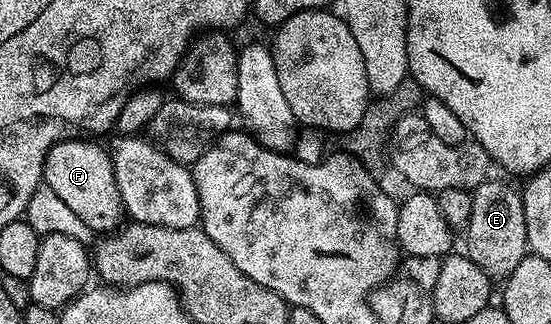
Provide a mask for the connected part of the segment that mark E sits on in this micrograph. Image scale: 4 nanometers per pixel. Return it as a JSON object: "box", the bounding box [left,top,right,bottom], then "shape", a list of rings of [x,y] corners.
{"box":[465,182,529,280],"shape":[[[482,182],[471,191],[473,200],[473,216],[469,216],[469,224],[465,231],[467,257],[488,274],[492,280],[504,280],[510,276],[517,264],[529,253],[527,245],[527,229],[525,228],[525,208],[523,196],[507,182]]]}

